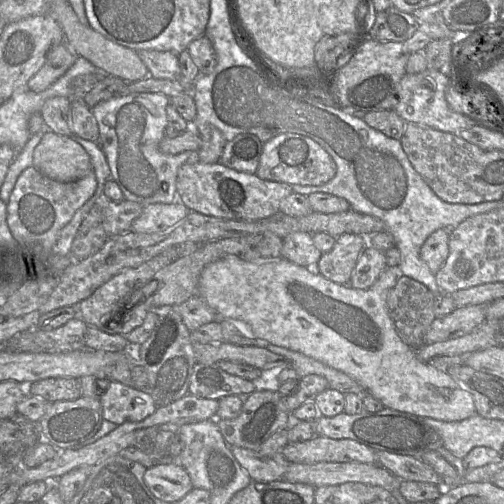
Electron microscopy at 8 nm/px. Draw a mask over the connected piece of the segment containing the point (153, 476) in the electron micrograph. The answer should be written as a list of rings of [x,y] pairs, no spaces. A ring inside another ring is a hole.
[[[173,463],[147,468],[144,482],[156,498],[171,503],[176,503],[193,489],[186,470]]]

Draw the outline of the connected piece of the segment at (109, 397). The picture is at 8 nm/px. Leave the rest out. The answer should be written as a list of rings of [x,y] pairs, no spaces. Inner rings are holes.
[[[111,381],[100,401],[103,419],[116,425],[140,422],[157,409],[150,394],[117,381]]]

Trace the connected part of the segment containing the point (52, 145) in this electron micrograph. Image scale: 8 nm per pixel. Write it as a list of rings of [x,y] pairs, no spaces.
[[[45,132],[34,149],[33,166],[59,182],[74,182],[93,170],[86,150],[69,136]]]

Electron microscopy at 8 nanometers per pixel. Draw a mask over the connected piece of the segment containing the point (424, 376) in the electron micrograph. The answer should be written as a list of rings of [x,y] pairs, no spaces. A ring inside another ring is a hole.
[[[282,254],[263,263],[226,255],[204,267],[199,278],[198,295],[218,317],[242,321],[256,337],[301,352],[344,372],[387,408],[446,422],[467,419],[477,414],[471,393],[461,388],[447,373],[421,360],[416,351],[402,340],[388,312],[388,295],[403,275],[399,265],[388,266],[370,288],[357,289],[325,278],[319,273],[317,264],[300,266],[284,259]]]

